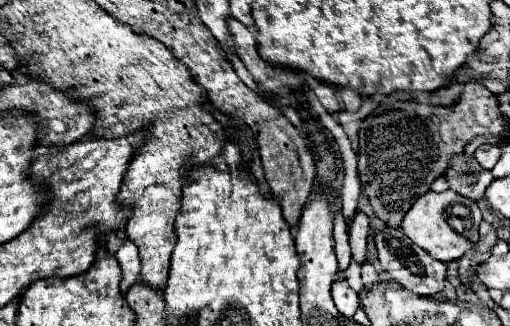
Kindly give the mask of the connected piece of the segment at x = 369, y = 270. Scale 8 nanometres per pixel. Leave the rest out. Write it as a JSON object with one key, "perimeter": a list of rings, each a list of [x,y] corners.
{"perimeter":[[[366,261],[362,263],[362,280],[363,284],[365,284],[365,288],[367,290],[371,290],[371,288],[375,288],[377,284],[379,284],[379,274],[375,271],[373,265]]]}

